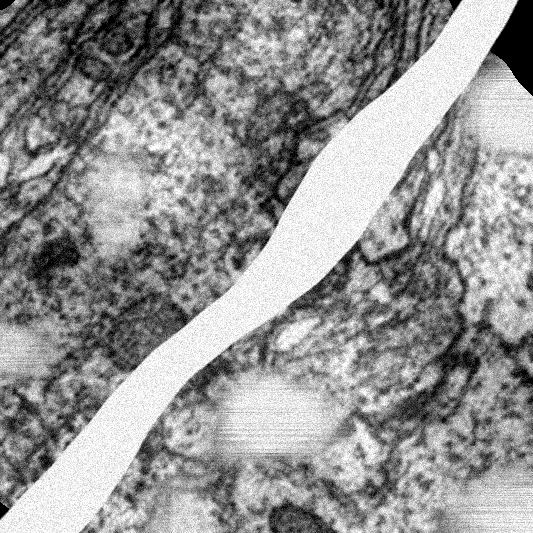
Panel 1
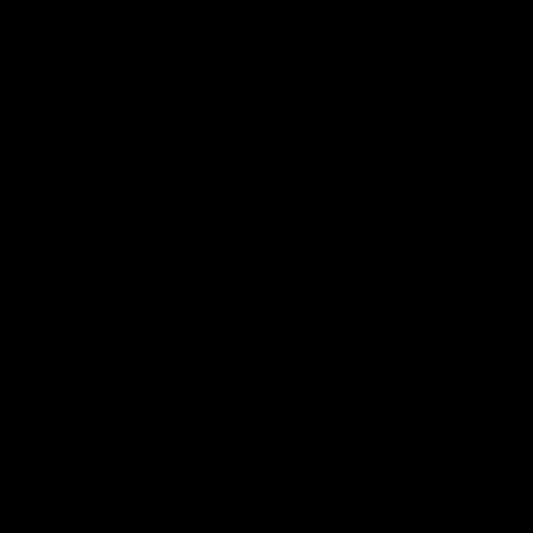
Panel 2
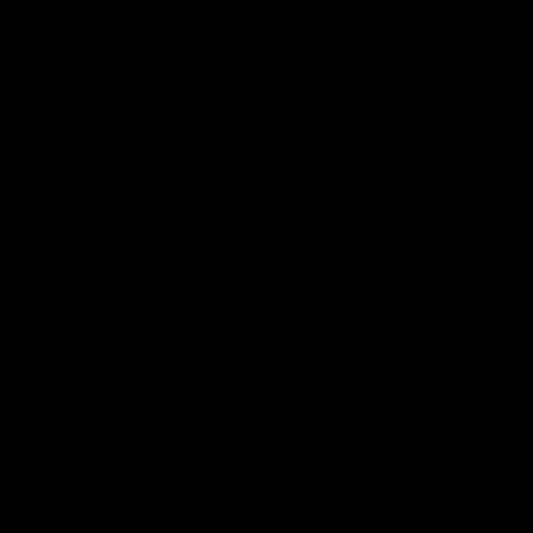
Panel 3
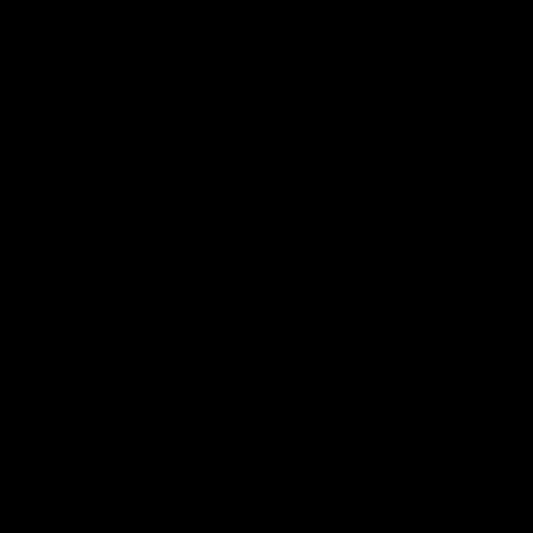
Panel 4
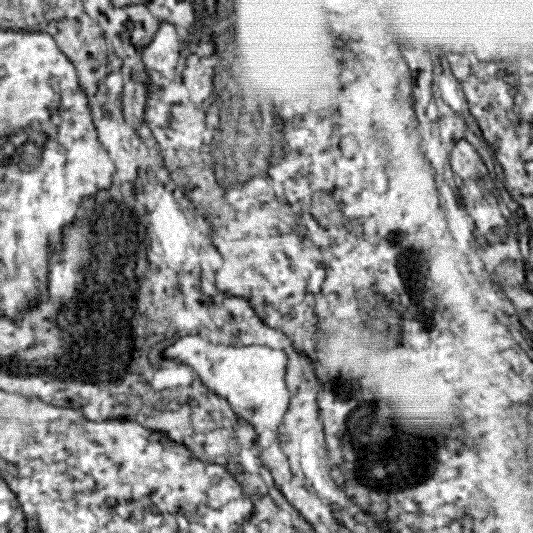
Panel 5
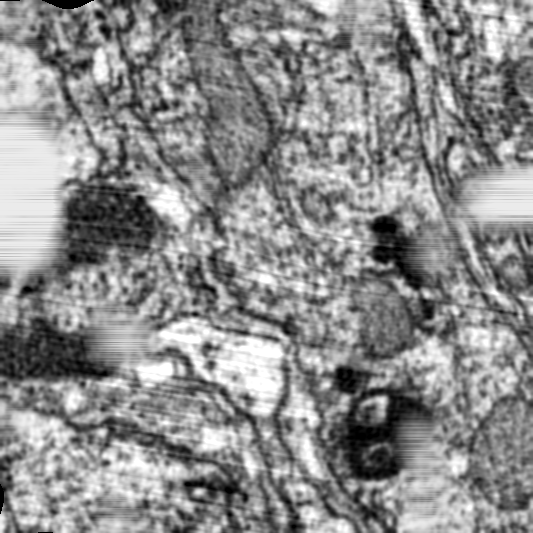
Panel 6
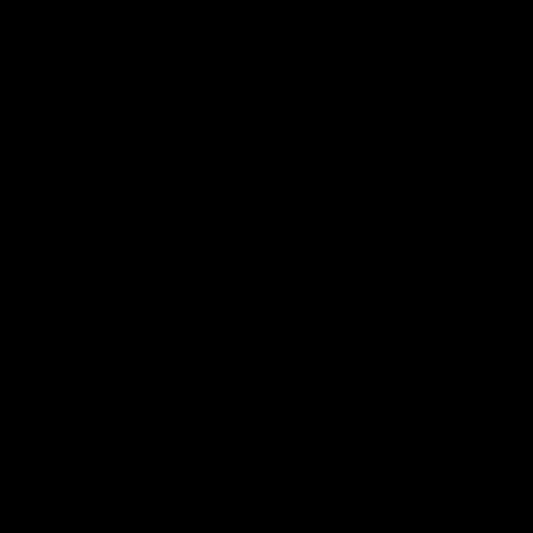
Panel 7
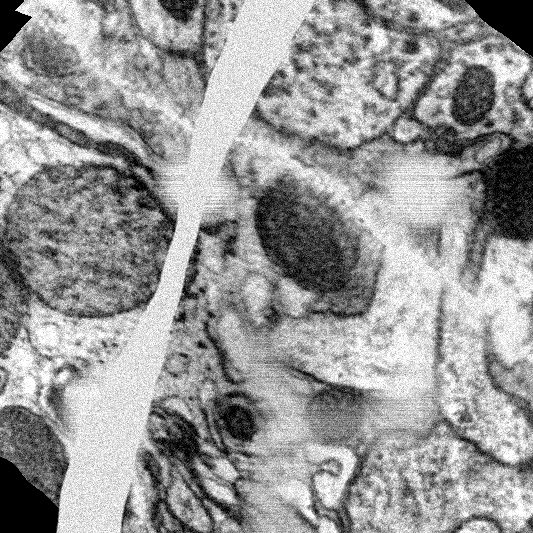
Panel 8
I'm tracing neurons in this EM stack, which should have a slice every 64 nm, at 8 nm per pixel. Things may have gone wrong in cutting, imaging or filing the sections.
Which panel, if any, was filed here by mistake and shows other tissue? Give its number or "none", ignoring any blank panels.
8

